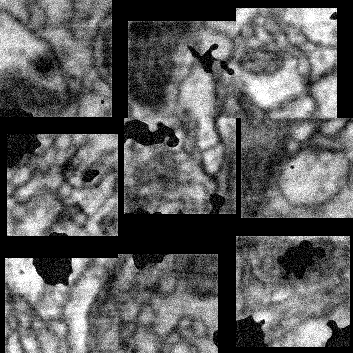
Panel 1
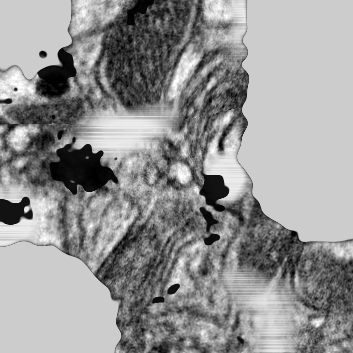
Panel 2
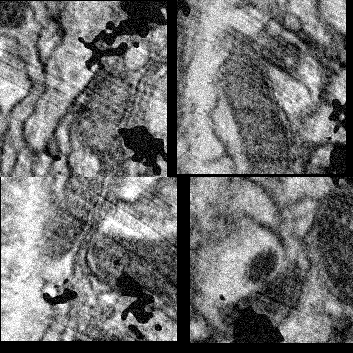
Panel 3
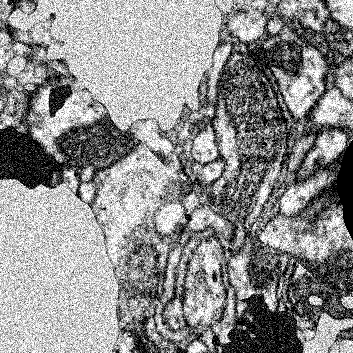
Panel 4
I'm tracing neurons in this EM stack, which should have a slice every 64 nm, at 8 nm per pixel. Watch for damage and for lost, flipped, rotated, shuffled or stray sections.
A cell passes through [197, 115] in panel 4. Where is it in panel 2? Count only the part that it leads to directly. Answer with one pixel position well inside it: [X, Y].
[223, 123]

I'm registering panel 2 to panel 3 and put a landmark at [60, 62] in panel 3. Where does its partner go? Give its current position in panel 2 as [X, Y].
[98, 223]

